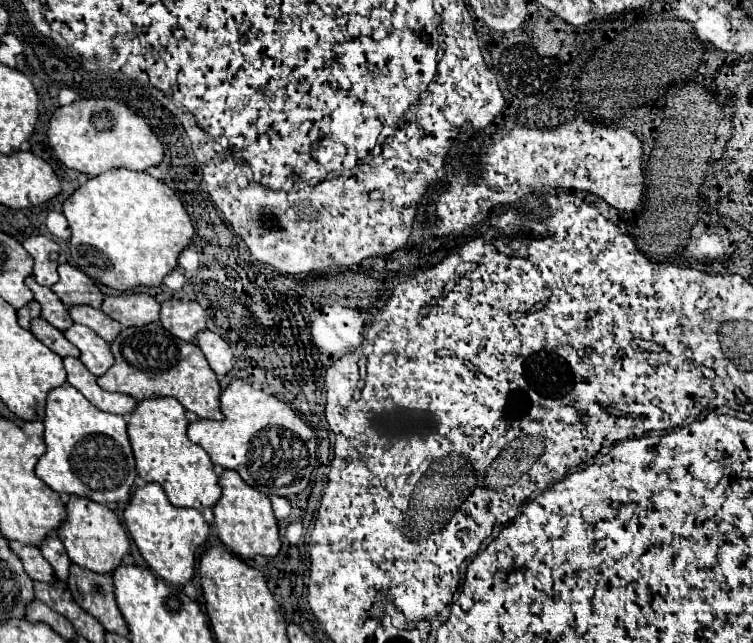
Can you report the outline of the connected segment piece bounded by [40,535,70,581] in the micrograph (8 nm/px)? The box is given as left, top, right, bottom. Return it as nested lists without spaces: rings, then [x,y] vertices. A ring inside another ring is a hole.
[[[50,535],[50,537],[46,537],[46,541],[42,543],[40,551],[42,551],[44,559],[48,559],[50,565],[54,567],[56,577],[58,577],[60,581],[68,581],[68,575],[70,575],[70,559],[68,559],[68,555],[66,555],[66,549],[64,549],[62,541],[60,541],[56,535],[54,535],[54,537]]]

